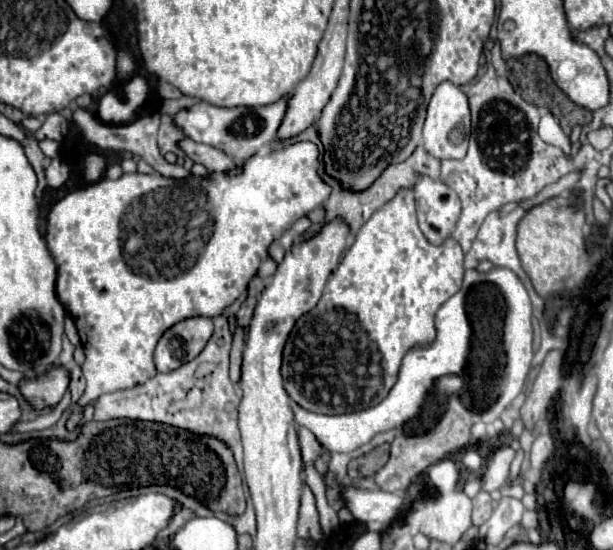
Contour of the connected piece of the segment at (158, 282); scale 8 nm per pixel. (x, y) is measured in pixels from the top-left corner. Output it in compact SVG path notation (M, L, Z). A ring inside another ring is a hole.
M298 141L294 145L282 147L278 151L268 151L268 153L256 153L250 159L246 159L240 165L240 171L236 175L230 173L210 173L210 177L188 177L182 183L188 183L192 187L180 187L174 185L174 179L166 179L158 173L152 175L140 175L140 173L123 174L120 179L112 181L112 179L100 179L98 183L92 183L88 187L80 187L70 191L66 197L62 197L48 213L48 221L46 221L46 231L44 234L48 251L52 253L56 267L58 267L58 277L56 277L56 295L60 299L60 303L64 305L64 309L68 309L70 317L76 323L78 335L82 339L82 347L84 347L85 361L82 365L82 373L86 377L86 390L76 405L80 403L82 409L108 391L120 391L120 389L130 389L134 385L142 385L146 383L150 377L156 375L156 367L152 361L152 353L154 347L158 343L158 339L162 337L162 333L166 329L170 329L172 325L176 325L178 321L184 321L188 317L218 317L224 313L226 307L230 307L246 289L250 279L258 273L258 267L264 259L270 257L268 249L272 245L272 239L280 239L284 235L284 231L288 231L292 227L292 223L300 217L306 217L310 211L314 211L316 207L320 207L328 195L330 195L330 185L320 177L318 173L320 167L320 149L318 145L314 145L312 141ZM204 193L206 195L206 211L200 213L200 197L198 195Z

